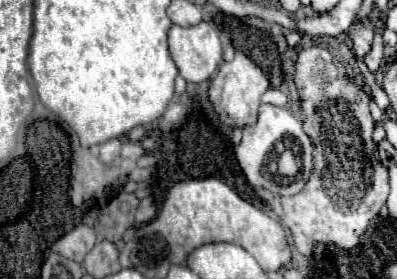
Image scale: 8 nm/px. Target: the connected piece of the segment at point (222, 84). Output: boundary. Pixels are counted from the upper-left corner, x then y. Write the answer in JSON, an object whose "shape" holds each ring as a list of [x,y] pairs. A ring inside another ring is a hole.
{"shape":[[[236,51],[236,57],[230,63],[222,63],[220,71],[212,77],[208,99],[214,105],[214,111],[218,113],[222,123],[242,129],[246,125],[254,125],[260,107],[260,97],[266,89],[270,89],[268,77],[260,71],[260,67],[250,57],[246,57],[242,51]]]}

